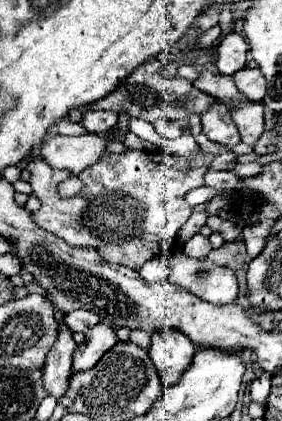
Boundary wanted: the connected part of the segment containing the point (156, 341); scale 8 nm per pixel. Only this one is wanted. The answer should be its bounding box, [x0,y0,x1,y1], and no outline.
[150,331,196,387]

